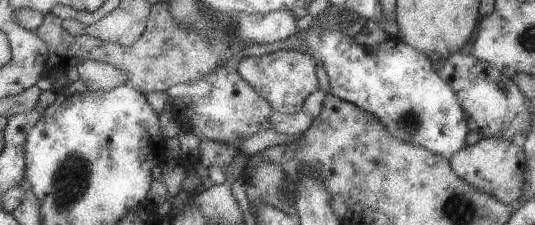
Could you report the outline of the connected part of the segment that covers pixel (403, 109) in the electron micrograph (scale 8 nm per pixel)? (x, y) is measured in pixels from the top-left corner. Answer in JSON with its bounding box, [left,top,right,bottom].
[242,24,469,160]

